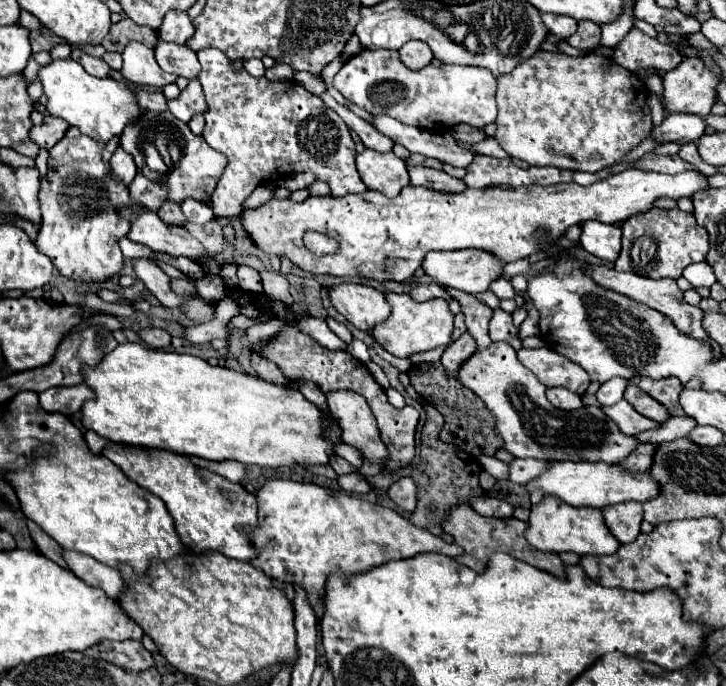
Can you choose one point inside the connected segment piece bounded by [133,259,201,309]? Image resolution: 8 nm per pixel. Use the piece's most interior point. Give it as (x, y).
(155, 280)

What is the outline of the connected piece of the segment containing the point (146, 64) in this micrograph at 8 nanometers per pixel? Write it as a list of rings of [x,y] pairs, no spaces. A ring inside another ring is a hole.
[[[129,43],[129,47],[125,47],[121,73],[125,79],[149,87],[165,87],[167,83],[175,83],[177,79],[177,75],[161,71],[153,57],[153,49],[141,43]]]

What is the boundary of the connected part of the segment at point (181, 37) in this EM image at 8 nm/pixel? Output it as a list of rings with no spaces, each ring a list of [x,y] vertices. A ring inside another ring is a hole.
[[[169,11],[163,17],[163,23],[157,29],[157,35],[163,41],[185,45],[185,41],[193,35],[193,23],[185,11]]]

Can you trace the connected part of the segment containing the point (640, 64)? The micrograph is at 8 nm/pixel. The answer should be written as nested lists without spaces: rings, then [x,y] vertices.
[[[633,27],[615,47],[613,61],[633,73],[649,67],[657,69],[659,73],[667,73],[675,69],[683,57],[671,45],[659,43]]]

